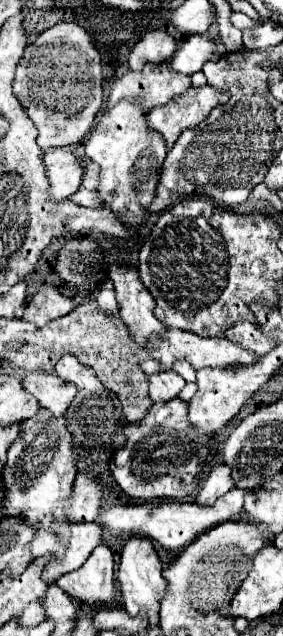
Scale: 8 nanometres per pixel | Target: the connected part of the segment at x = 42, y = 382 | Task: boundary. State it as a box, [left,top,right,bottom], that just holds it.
[22,371,76,417]

